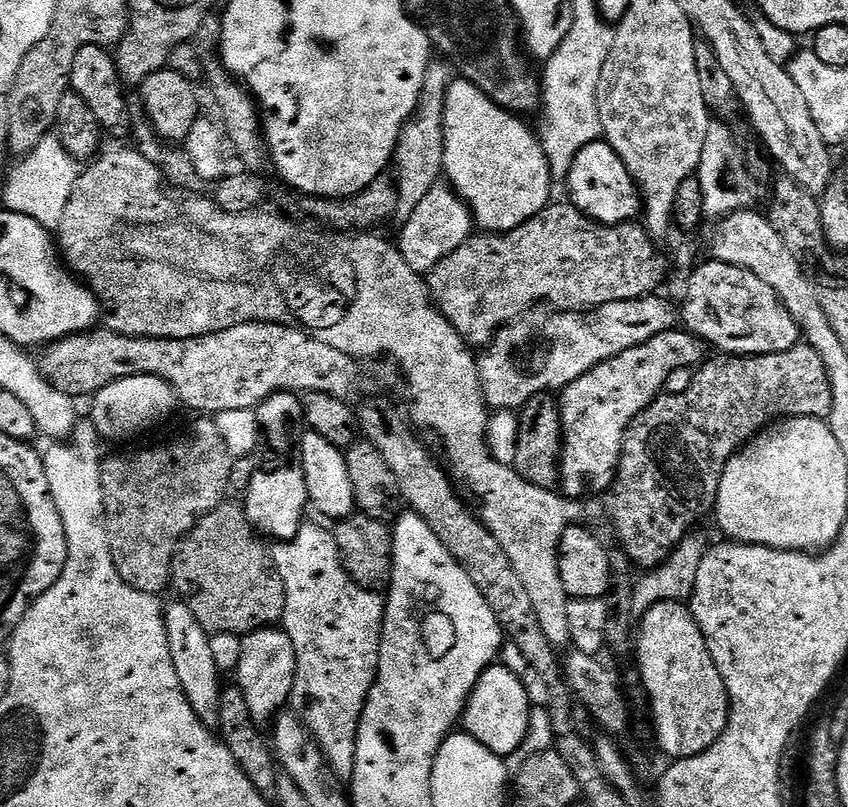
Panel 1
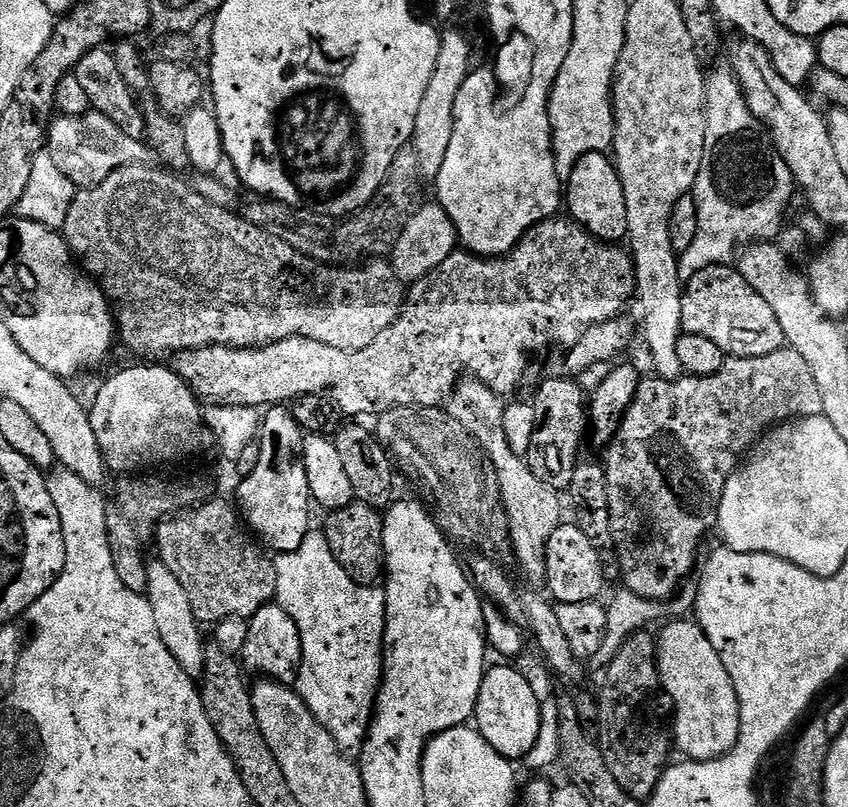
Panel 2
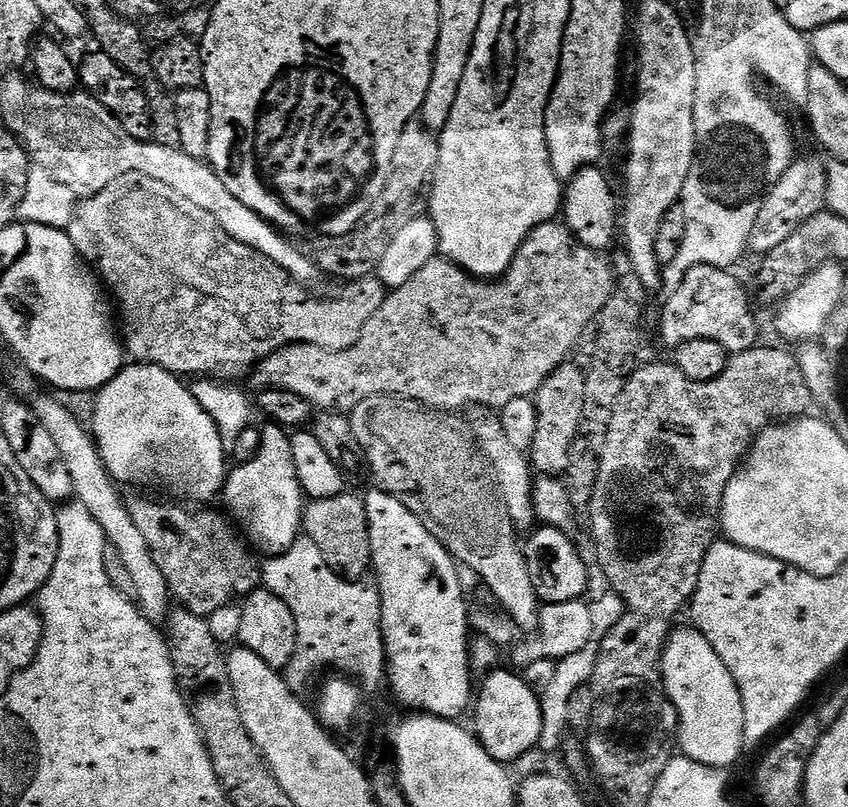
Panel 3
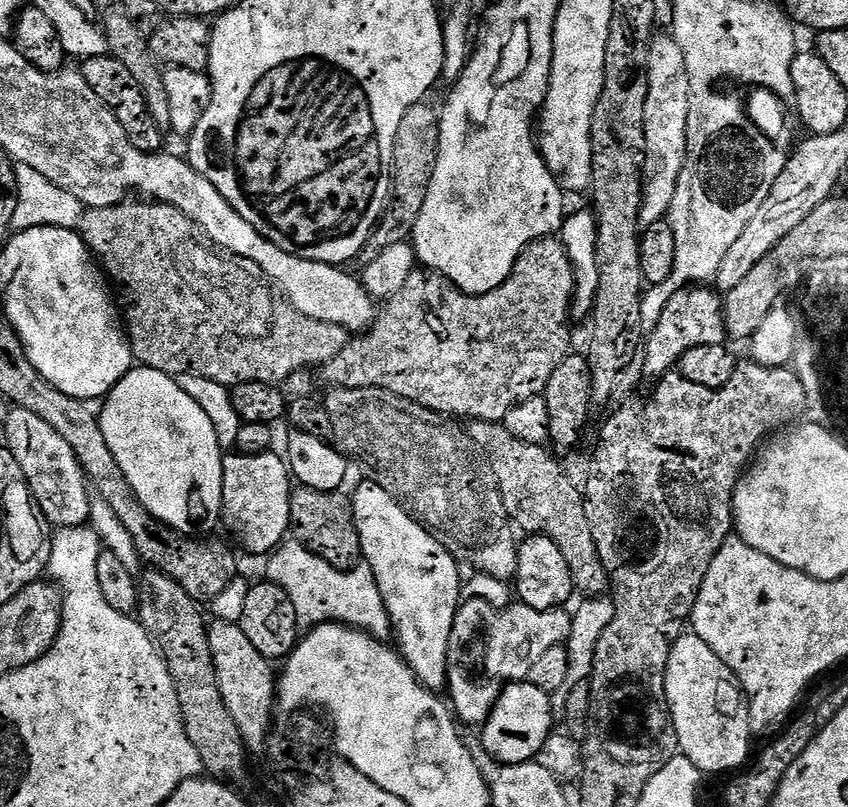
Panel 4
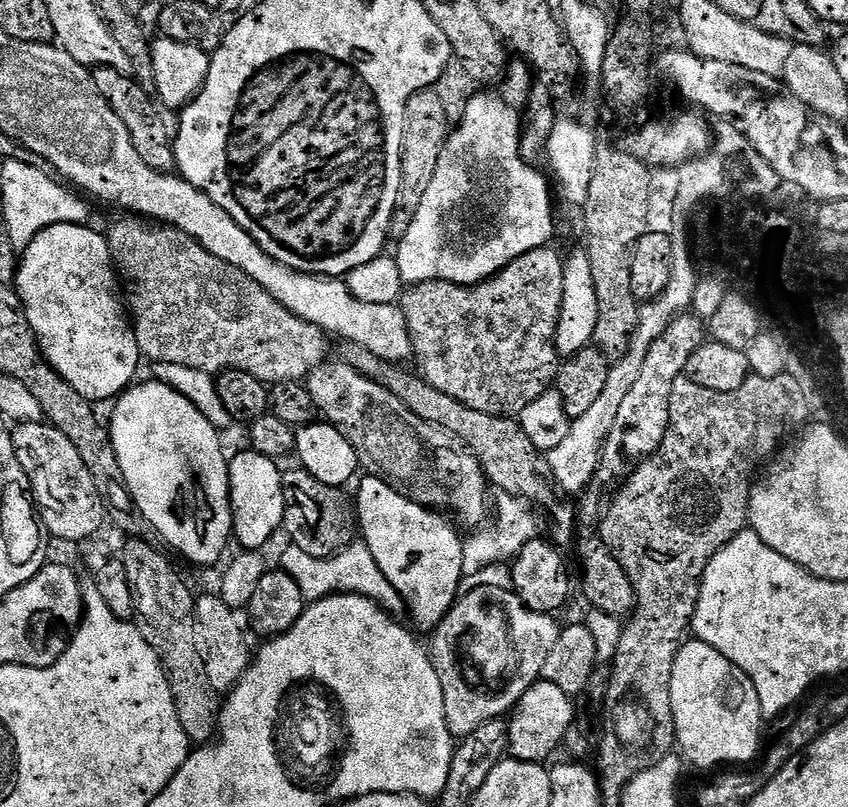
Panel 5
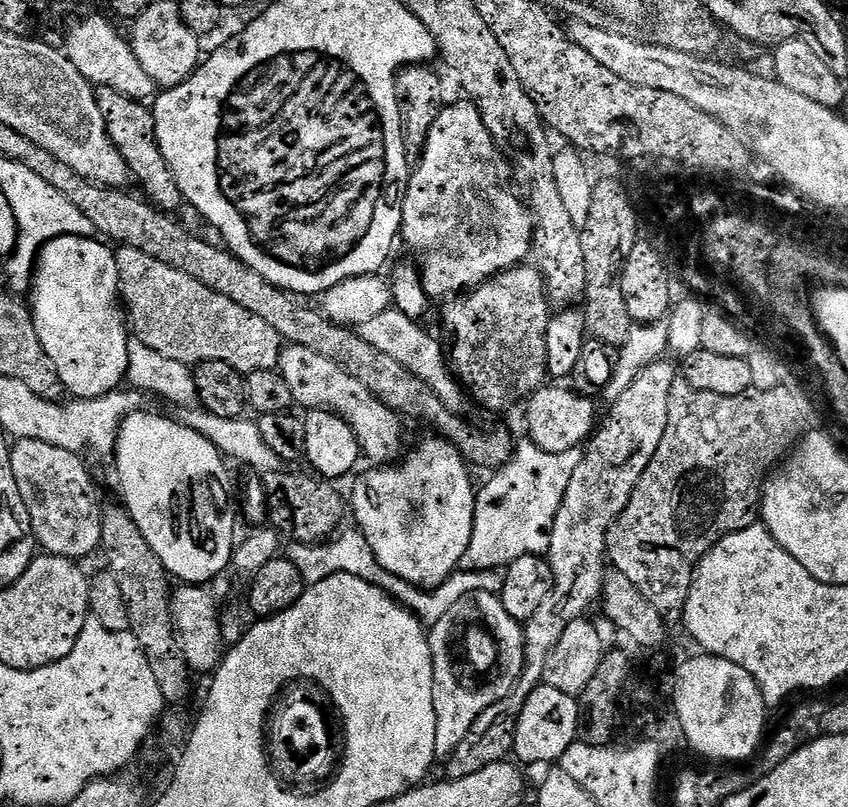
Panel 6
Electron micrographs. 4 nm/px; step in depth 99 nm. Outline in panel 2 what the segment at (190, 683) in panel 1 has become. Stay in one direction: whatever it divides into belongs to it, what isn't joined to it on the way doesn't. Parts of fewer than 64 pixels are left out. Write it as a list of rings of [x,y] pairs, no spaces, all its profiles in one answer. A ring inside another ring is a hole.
[[[152,558],[147,561],[146,595],[150,602],[150,610],[154,610],[154,626],[158,626],[158,634],[162,634],[162,642],[166,642],[166,650],[170,650],[170,654],[174,654],[174,662],[178,662],[178,666],[182,670],[186,670],[188,676],[203,677],[206,640],[203,640],[204,636],[200,633],[202,625],[190,606],[190,598],[186,598],[186,590],[182,590],[182,582],[178,582],[178,578],[174,578],[170,566],[163,564],[159,558]]]

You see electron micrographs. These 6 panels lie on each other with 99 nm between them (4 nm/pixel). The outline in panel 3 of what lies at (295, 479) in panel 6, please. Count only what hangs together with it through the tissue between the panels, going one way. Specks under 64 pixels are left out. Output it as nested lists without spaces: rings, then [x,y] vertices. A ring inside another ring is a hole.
[[[351,490],[339,492],[334,498],[312,500],[303,513],[303,535],[309,536],[322,550],[322,558],[332,569],[346,580],[360,582],[372,568],[370,550],[370,526],[363,499]]]

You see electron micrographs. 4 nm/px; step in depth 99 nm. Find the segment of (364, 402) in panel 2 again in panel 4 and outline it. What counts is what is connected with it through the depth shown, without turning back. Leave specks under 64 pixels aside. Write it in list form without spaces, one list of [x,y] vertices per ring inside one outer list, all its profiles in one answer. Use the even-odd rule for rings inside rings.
[[[559,238],[536,240],[529,248],[524,249],[524,253],[520,255],[510,274],[510,278],[506,278],[506,282],[502,282],[502,286],[498,286],[498,290],[490,290],[490,294],[471,296],[456,287],[455,284],[451,284],[441,272],[414,271],[410,274],[410,278],[406,278],[406,286],[402,286],[402,290],[398,290],[398,294],[388,297],[382,311],[372,321],[371,328],[363,334],[353,335],[349,339],[348,345],[342,350],[342,354],[330,358],[330,362],[322,365],[324,380],[332,388],[381,388],[383,392],[400,396],[403,400],[413,400],[415,404],[420,404],[428,411],[437,413],[444,418],[468,416],[469,421],[495,420],[503,422],[506,414],[510,414],[510,410],[514,410],[514,406],[541,395],[547,383],[550,382],[554,370],[557,370],[563,360],[570,355],[571,348],[568,347],[572,344],[572,336],[568,333],[568,324],[570,325],[572,320],[572,295],[574,294],[575,281],[568,251],[565,250],[564,244]]]

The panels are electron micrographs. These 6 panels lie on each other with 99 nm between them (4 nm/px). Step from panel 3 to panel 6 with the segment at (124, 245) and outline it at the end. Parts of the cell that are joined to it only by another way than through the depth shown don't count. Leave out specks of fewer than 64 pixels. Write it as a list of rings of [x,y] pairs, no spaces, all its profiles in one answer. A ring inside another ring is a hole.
[[[120,246],[115,253],[120,295],[131,331],[150,350],[189,366],[203,360],[226,362],[241,374],[273,370],[279,365],[282,341],[270,322],[262,322],[258,314],[250,314],[238,302],[230,302],[230,298],[166,266],[166,262],[150,258],[142,250]]]

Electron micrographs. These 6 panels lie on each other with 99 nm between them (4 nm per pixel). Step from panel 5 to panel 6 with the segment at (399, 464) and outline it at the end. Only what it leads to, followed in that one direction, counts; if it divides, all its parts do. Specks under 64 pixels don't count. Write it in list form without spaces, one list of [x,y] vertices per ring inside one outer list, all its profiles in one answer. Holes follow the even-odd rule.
[[[309,350],[292,352],[292,364],[279,364],[278,368],[286,378],[286,386],[290,386],[293,401],[299,407],[301,404],[304,408],[321,408],[321,413],[343,420],[347,431],[353,432],[351,435],[359,451],[363,455],[365,452],[373,460],[373,465],[388,466],[401,459],[405,451],[405,421],[400,413],[387,408],[379,398],[370,394],[370,390],[366,390],[366,386],[362,386],[362,382],[358,382],[358,378],[350,378],[350,374],[342,370],[342,366],[330,362],[330,358],[322,358],[322,354],[314,354],[314,350]]]

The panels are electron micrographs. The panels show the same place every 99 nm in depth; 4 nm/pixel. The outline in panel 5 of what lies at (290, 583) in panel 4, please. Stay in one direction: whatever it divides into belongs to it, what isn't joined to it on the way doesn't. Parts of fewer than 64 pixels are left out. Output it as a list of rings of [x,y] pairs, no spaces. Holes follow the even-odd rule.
[[[353,542],[349,548],[344,548],[336,556],[330,558],[314,558],[306,554],[306,550],[298,550],[294,546],[280,556],[279,567],[298,584],[305,601],[324,600],[328,596],[337,594],[351,594],[353,596],[364,596],[372,600],[377,606],[385,610],[400,608],[402,601],[400,595],[390,582],[386,582],[386,574],[378,570],[378,562],[374,562],[374,554],[363,542]]]

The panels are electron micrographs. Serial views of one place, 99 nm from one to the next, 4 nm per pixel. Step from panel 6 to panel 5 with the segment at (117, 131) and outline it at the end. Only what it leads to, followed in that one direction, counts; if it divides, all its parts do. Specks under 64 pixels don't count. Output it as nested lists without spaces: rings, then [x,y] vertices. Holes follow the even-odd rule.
[[[113,68],[95,69],[92,72],[92,81],[98,94],[102,94],[102,98],[106,98],[106,102],[112,107],[114,114],[122,118],[122,126],[126,126],[130,134],[130,142],[134,142],[134,150],[138,150],[138,158],[142,158],[142,162],[146,162],[150,170],[175,173],[177,167],[174,136],[170,128],[168,132],[168,124],[164,121],[165,113],[161,111],[150,93],[135,78]]]

